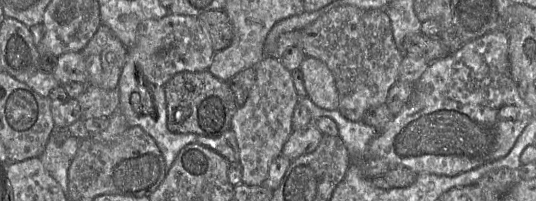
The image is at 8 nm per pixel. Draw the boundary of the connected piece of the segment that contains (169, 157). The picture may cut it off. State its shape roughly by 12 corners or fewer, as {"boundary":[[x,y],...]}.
{"boundary":[[127,50],[118,91],[129,127],[158,145],[167,171],[194,133],[167,126],[164,86],[146,81]]}

